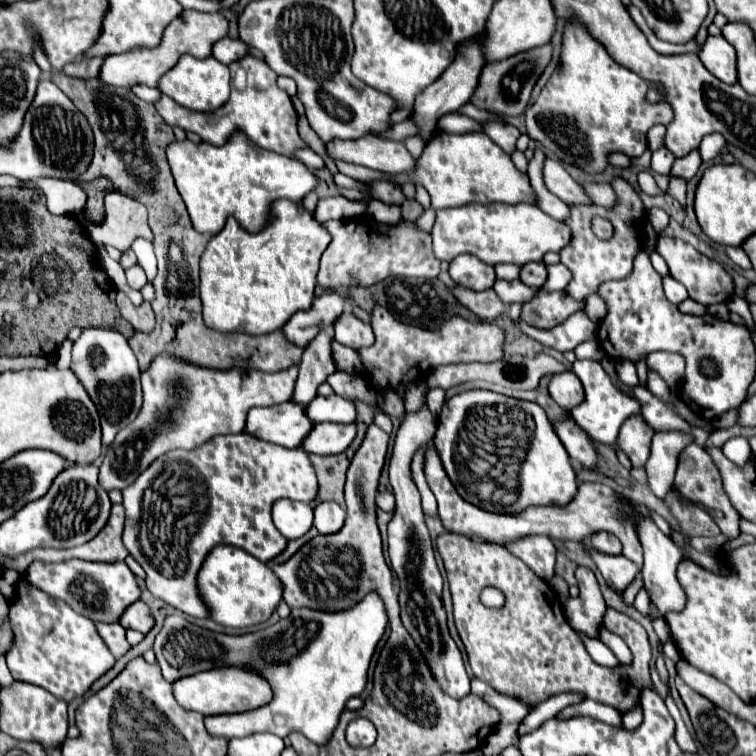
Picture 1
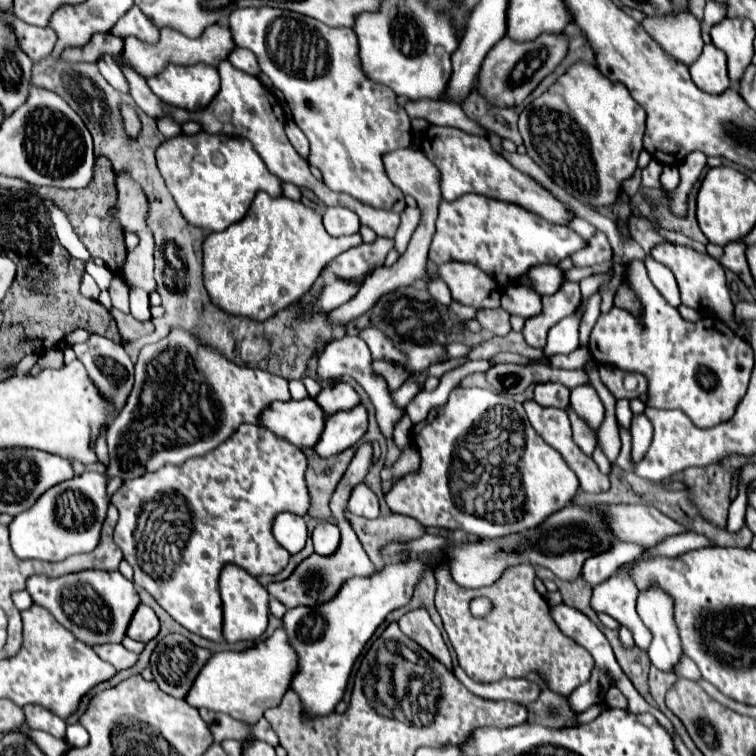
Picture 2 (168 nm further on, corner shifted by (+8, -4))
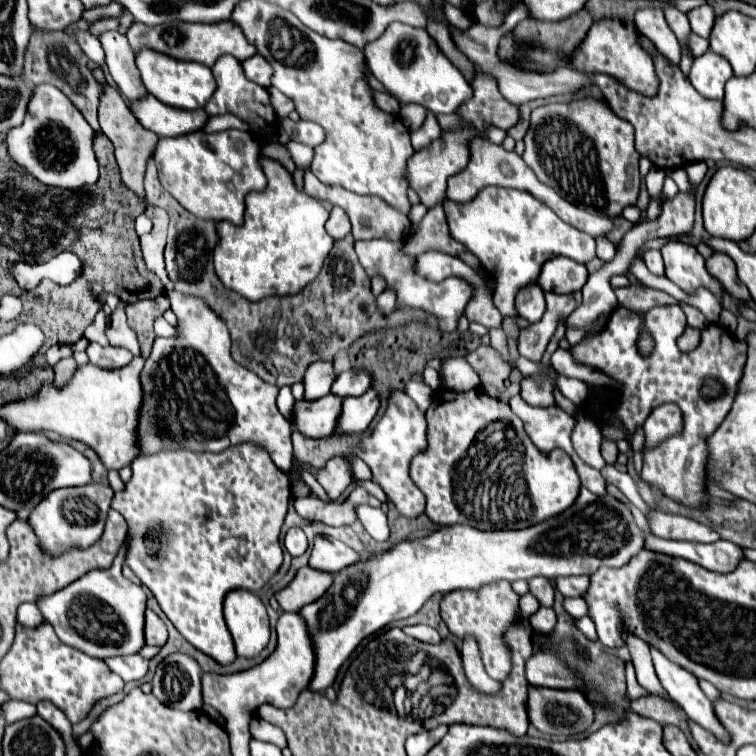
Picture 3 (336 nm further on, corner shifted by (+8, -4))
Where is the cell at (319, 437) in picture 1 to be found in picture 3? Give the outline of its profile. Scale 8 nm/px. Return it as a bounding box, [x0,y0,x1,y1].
[335,388,379,434]

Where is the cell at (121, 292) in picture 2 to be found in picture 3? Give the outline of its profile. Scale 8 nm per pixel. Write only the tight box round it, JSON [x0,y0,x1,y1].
[107,304,139,356]

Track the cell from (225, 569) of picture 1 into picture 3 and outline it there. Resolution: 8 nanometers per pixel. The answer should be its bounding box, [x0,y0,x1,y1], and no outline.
[225,590,269,658]

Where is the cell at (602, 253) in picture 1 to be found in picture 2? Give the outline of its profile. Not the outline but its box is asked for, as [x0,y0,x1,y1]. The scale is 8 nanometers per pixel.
[571,232,613,266]

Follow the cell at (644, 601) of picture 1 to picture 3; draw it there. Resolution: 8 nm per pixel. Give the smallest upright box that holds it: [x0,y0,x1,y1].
[626,662,648,701]

